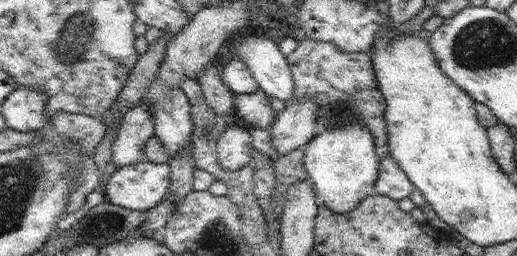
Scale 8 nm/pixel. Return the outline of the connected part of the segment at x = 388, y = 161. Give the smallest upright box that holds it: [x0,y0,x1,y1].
[373,152,414,201]

